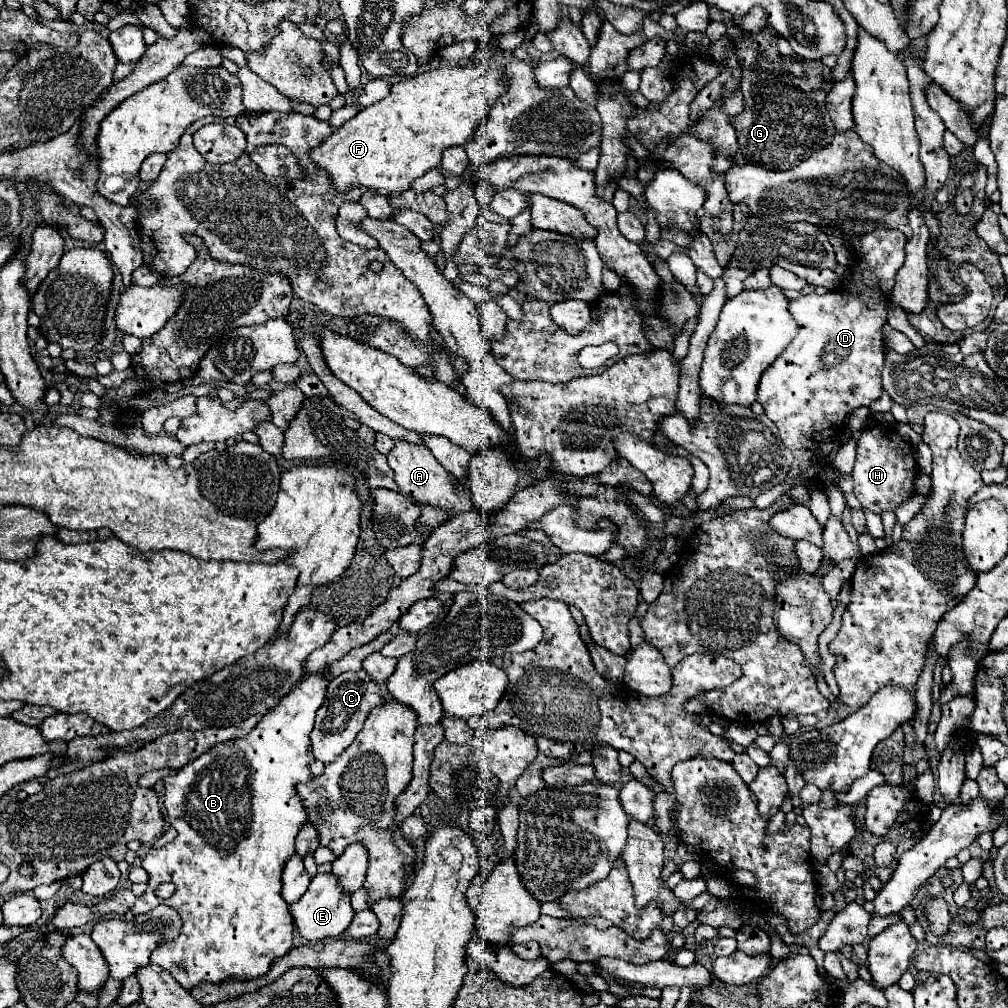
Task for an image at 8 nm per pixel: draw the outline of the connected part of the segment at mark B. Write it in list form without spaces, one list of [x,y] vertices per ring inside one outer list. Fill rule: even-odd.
[[[323,668],[323,672],[315,672],[315,674],[309,674],[305,680],[301,680],[281,702],[279,706],[271,708],[259,722],[257,726],[245,736],[245,738],[235,738],[235,740],[227,740],[227,742],[221,742],[219,746],[213,746],[211,750],[207,750],[205,754],[201,754],[199,758],[195,758],[193,762],[189,762],[187,766],[183,766],[181,770],[177,770],[175,774],[163,778],[163,784],[165,784],[165,808],[167,808],[167,820],[173,828],[177,828],[177,838],[171,840],[169,844],[165,844],[163,848],[151,848],[147,852],[147,856],[143,858],[143,868],[145,872],[149,874],[149,880],[147,880],[147,890],[145,894],[137,896],[137,902],[133,906],[133,916],[141,916],[145,912],[149,912],[151,908],[159,906],[159,904],[165,904],[165,906],[171,906],[173,910],[179,912],[181,920],[183,920],[183,928],[181,928],[181,934],[167,942],[165,946],[157,948],[153,954],[151,954],[151,962],[161,966],[163,970],[167,970],[185,990],[193,990],[195,986],[199,984],[221,984],[225,980],[255,980],[255,978],[261,978],[269,972],[271,964],[275,958],[281,958],[285,956],[291,948],[293,948],[293,918],[289,914],[289,906],[283,902],[281,898],[281,872],[283,872],[283,866],[287,862],[287,858],[291,858],[295,854],[295,836],[297,832],[301,830],[301,826],[307,822],[307,812],[303,808],[303,802],[295,790],[295,786],[299,782],[307,782],[313,774],[309,770],[311,762],[315,760],[313,754],[311,754],[311,740],[309,740],[309,734],[313,730],[313,722],[315,722],[315,714],[317,710],[321,708],[323,700],[325,700],[325,690],[327,690],[327,684],[329,684],[329,668]],[[159,882],[173,882],[175,884],[175,894],[169,898],[169,900],[161,900],[153,894],[155,886],[159,886]]]

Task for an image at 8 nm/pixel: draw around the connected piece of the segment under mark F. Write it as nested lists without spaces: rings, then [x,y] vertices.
[[[487,62],[465,66],[441,66],[431,68],[425,74],[395,82],[389,96],[367,106],[355,118],[335,130],[321,146],[311,150],[311,160],[325,168],[339,192],[347,192],[355,186],[365,186],[377,194],[401,194],[411,188],[413,180],[441,164],[441,154],[449,146],[463,146],[471,140],[477,126],[487,120],[491,106],[505,92],[509,78],[503,68],[491,68]]]

